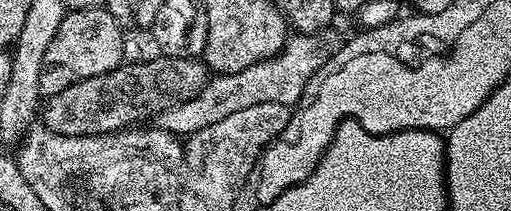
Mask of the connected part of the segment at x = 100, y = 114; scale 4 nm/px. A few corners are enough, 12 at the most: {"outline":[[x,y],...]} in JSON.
{"outline":[[202,58],[124,62],[46,96],[48,131],[111,135],[201,94]]}

